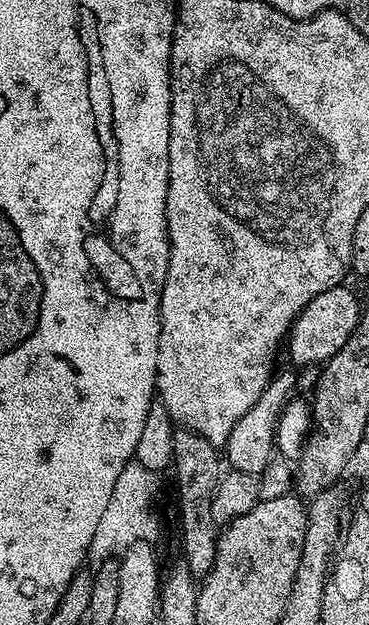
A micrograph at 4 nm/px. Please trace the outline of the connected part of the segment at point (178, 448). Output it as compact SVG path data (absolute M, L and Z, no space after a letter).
M175 430L173 471L174 483L178 486L178 527L182 530L180 555L186 561L193 576L204 577L210 572L212 561L216 559L220 534L220 524L212 517L212 497L218 488L218 480L224 474L219 448L204 441L204 437L200 437L195 431Z

